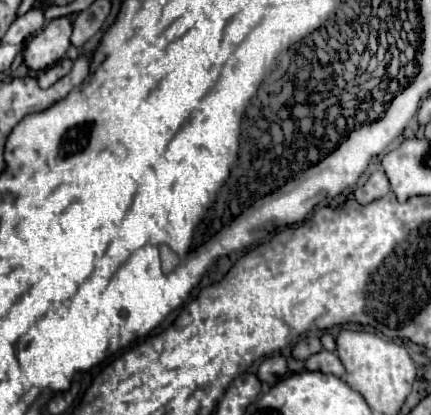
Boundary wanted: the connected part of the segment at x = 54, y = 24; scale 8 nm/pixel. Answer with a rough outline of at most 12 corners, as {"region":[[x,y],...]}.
{"region":[[57,18],[23,48],[31,70],[47,70],[69,50],[71,22]]}

